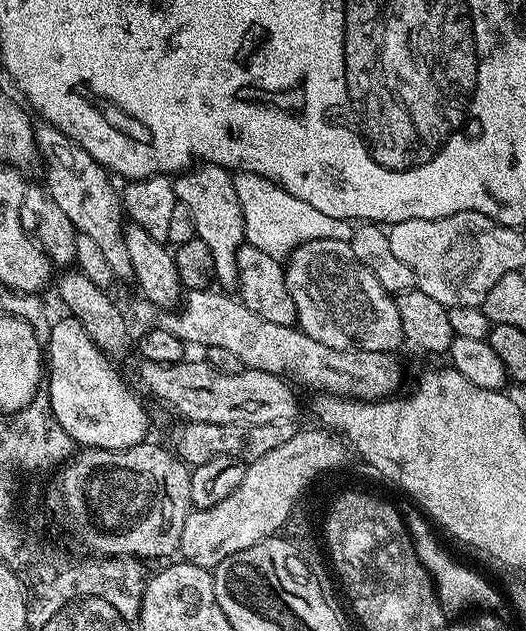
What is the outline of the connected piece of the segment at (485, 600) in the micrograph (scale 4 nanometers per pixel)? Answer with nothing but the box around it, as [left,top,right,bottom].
[402,509,506,612]

